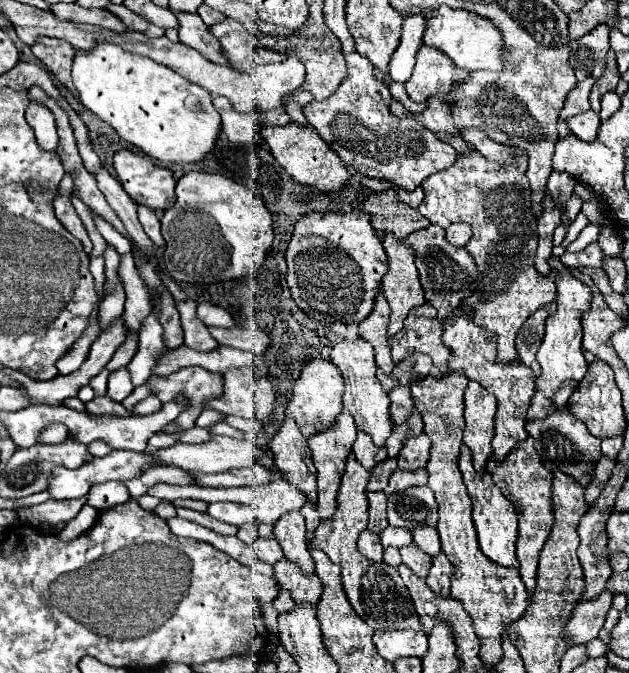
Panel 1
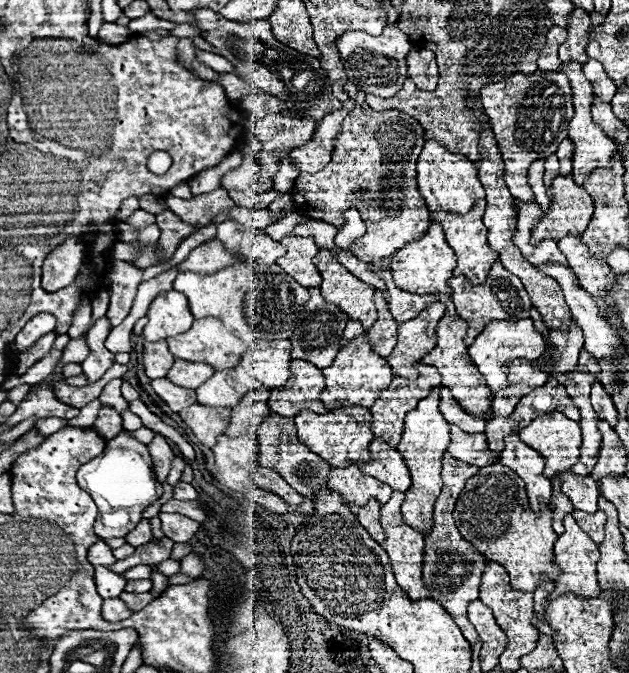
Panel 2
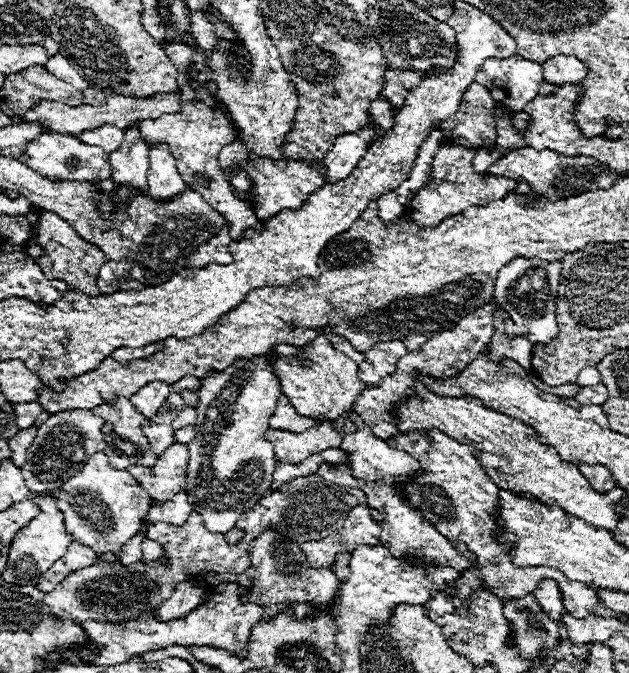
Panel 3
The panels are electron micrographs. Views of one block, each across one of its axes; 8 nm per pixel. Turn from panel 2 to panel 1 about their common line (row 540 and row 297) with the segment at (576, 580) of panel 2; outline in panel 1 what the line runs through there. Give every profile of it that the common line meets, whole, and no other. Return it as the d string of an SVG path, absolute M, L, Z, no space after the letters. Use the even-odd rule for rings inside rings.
M552 256L550 258L550 264L558 270L558 276L556 276L556 286L558 286L558 294L556 294L556 304L558 304L558 310L554 314L548 316L546 320L546 336L542 340L542 346L538 350L538 362L542 366L542 376L536 380L536 394L532 396L532 404L530 404L530 410L528 410L528 420L534 420L534 418L544 418L548 416L550 412L556 412L556 408L552 406L552 394L558 392L558 388L562 386L562 382L566 382L568 378L584 378L586 370L588 370L588 364L584 360L584 354L582 354L582 314L590 310L590 300L592 300L592 292L586 284L578 282L578 278L572 276L570 268L564 266L560 262L558 256Z

